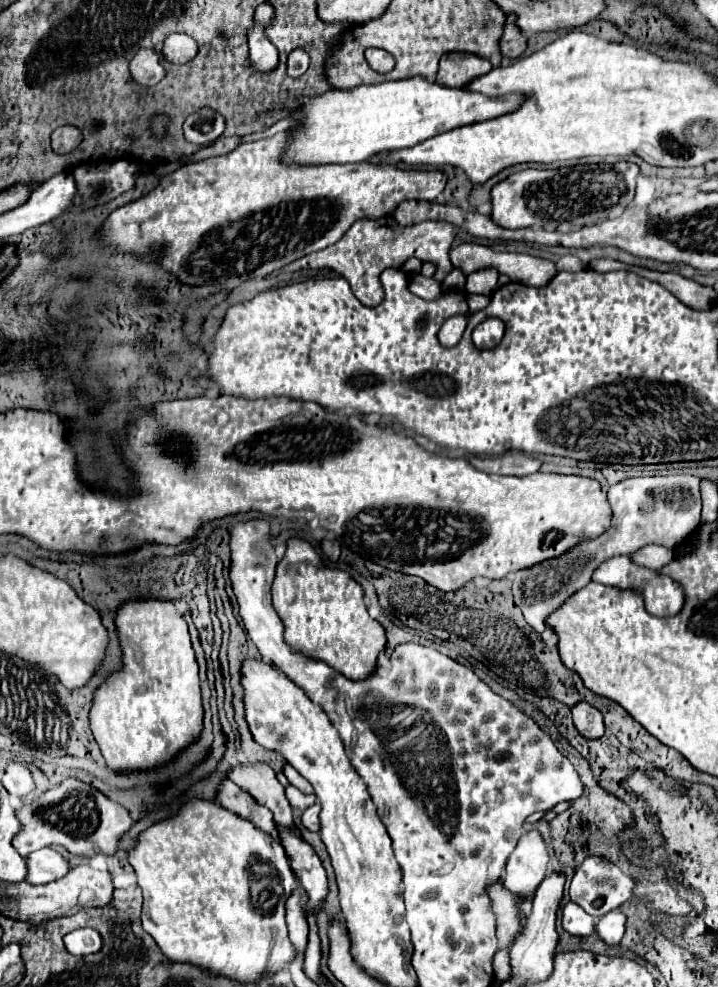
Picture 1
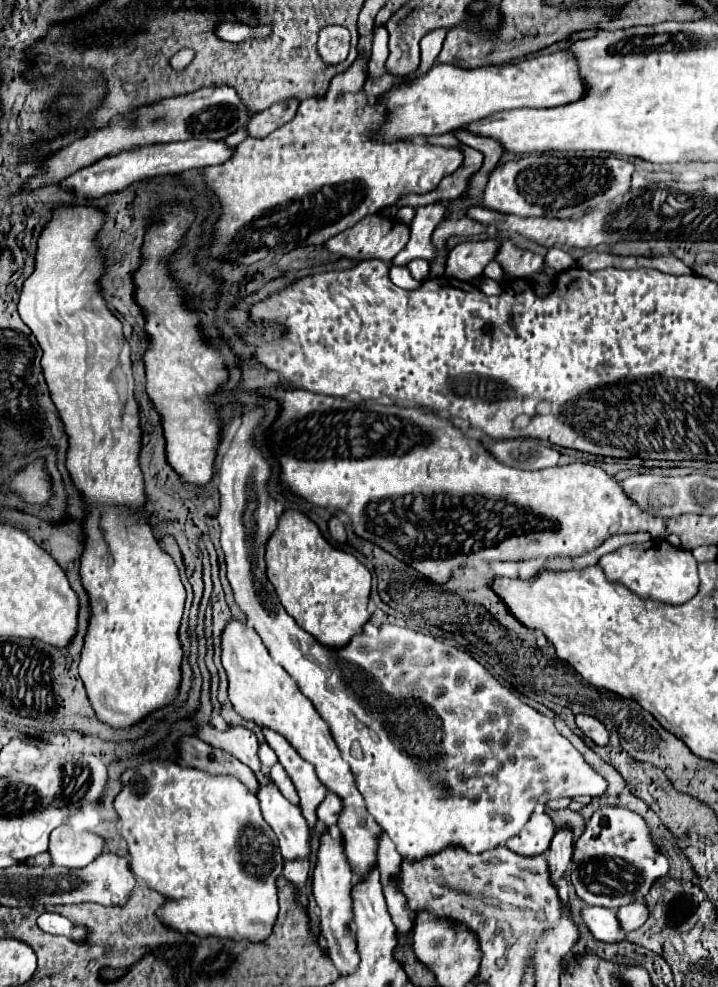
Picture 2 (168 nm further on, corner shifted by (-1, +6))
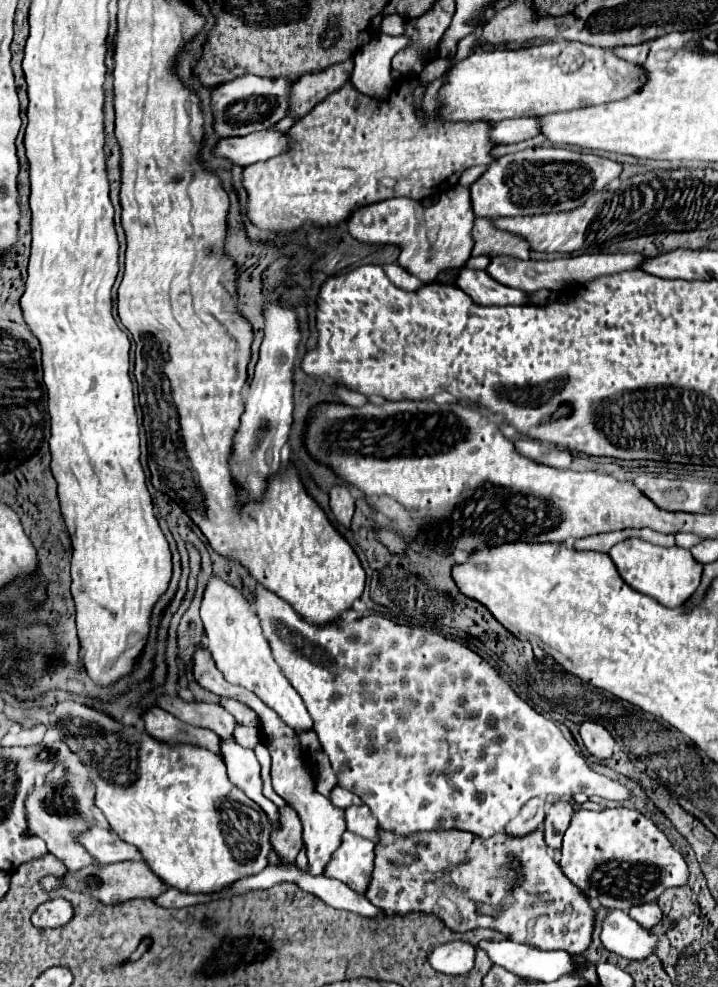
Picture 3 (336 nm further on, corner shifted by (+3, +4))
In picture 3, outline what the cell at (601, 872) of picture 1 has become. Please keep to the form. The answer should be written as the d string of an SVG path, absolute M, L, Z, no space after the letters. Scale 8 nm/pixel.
M576 809L570 821L570 827L564 833L560 865L564 875L578 885L586 895L596 897L606 909L630 911L634 905L656 901L666 889L682 887L688 883L688 865L680 851L670 843L670 839L654 825L652 819L644 817L636 809L604 809L600 813Z

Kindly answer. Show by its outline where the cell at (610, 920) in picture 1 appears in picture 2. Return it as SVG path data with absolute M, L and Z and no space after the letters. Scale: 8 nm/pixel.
M628 903L616 911L622 931L634 931L648 919L648 909L644 903Z

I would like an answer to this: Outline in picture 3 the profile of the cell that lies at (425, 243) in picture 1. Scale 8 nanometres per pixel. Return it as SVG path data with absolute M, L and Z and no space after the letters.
M478 217L474 221L472 237L474 237L474 255L488 255L488 257L508 255L518 259L530 259L528 241L522 239L520 235L496 229L492 219Z

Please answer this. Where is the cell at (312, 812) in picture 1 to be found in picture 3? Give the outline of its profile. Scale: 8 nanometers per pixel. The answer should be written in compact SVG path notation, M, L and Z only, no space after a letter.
M336 785L336 787L332 789L330 799L332 799L332 803L338 805L340 809L346 809L348 805L362 805L362 799L360 799L358 795L350 793L348 789L344 789L344 787L340 787L340 785Z

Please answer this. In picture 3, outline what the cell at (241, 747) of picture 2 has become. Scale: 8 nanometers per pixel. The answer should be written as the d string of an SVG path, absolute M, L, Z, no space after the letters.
M160 695L156 699L156 703L158 703L158 707L166 709L168 713L176 715L178 719L182 719L190 725L212 729L218 737L232 737L234 735L236 719L220 705L200 703L200 701L188 703L180 697L170 697L170 695Z

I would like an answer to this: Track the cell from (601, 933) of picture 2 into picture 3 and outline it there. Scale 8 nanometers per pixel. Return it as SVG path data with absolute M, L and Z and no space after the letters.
M624 911L608 913L602 925L600 939L608 951L632 961L644 961L646 957L654 955L660 941L656 933L644 929Z

